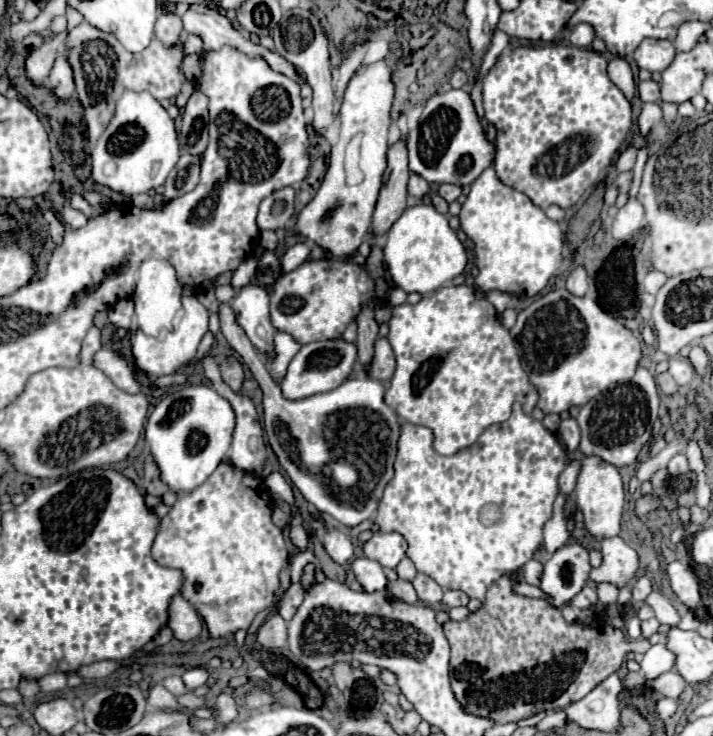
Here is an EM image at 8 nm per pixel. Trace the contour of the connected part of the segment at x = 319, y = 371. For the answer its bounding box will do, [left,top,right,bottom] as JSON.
[280,339,356,401]

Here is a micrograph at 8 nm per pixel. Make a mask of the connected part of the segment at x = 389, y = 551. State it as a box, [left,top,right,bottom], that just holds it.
[362,531,408,569]

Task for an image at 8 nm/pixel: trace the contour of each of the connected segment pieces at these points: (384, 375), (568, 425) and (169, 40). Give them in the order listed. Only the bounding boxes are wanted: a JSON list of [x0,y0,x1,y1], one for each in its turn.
[[368,337,396,381],[558,417,580,453],[156,13,182,49]]

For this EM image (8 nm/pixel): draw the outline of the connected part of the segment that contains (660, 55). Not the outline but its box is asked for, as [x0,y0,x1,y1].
[634,39,676,73]

